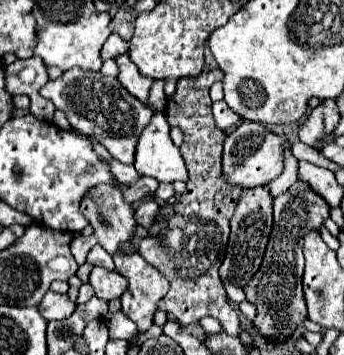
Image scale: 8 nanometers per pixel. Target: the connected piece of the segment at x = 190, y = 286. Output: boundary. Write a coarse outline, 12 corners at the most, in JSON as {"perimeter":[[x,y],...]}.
{"perimeter":[[220,69],[166,103],[190,179],[138,253],[170,281],[158,309],[238,335],[218,275],[242,187],[222,175]]}

